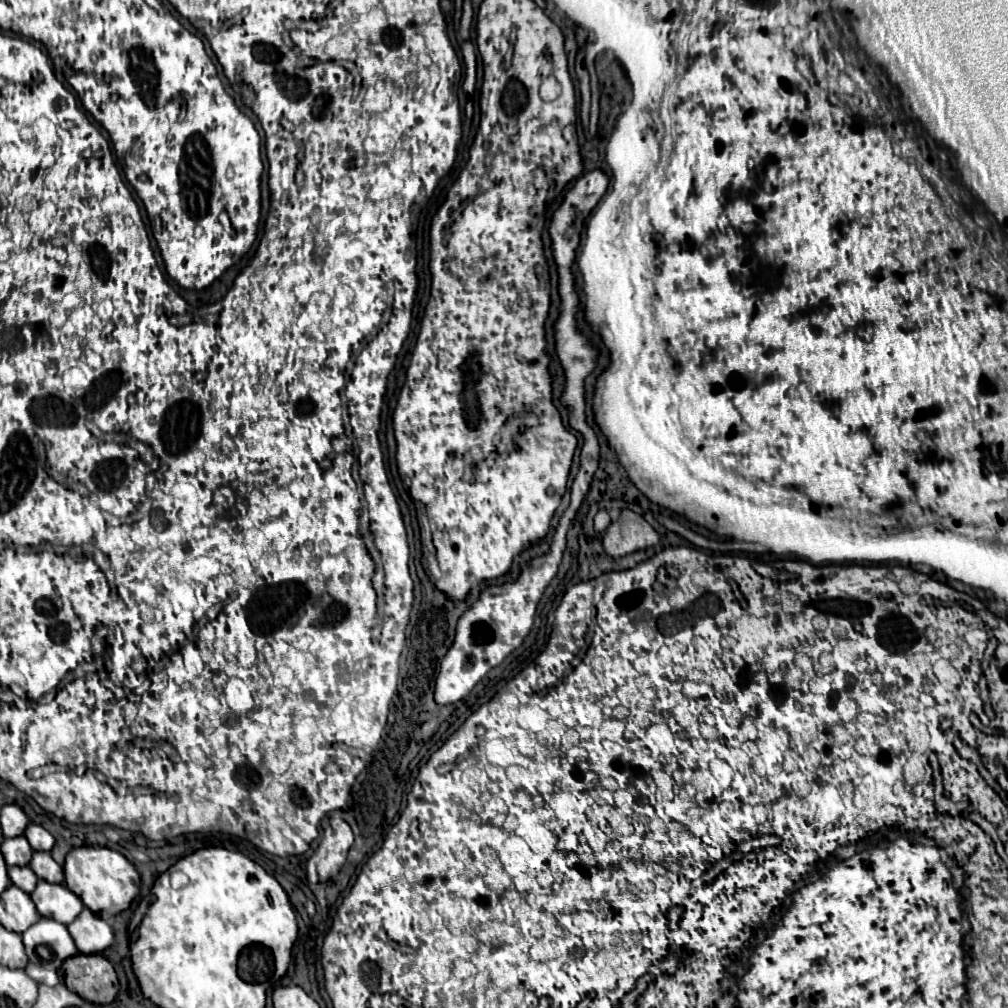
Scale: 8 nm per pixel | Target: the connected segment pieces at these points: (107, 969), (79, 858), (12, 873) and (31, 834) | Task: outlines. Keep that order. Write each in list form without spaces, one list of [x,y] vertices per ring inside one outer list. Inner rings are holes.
[[[76,954],[60,968],[66,986],[92,1004],[110,1004],[118,994],[118,978],[102,954]]]
[[[80,846],[68,852],[66,864],[66,886],[88,906],[94,914],[102,916],[102,920],[108,920],[122,910],[130,908],[132,900],[138,896],[140,890],[140,874],[136,868],[116,850],[100,848],[100,846]]]
[[[12,866],[12,868],[8,868],[8,876],[10,876],[14,886],[22,888],[28,894],[36,888],[36,882],[38,882],[36,874],[28,866],[22,866],[22,868],[20,866]]]
[[[30,824],[30,826],[26,828],[24,836],[26,836],[26,840],[30,842],[32,850],[50,852],[52,846],[54,846],[54,838],[52,838],[52,834],[50,834],[48,830],[44,830],[42,826],[38,826],[38,824]]]

